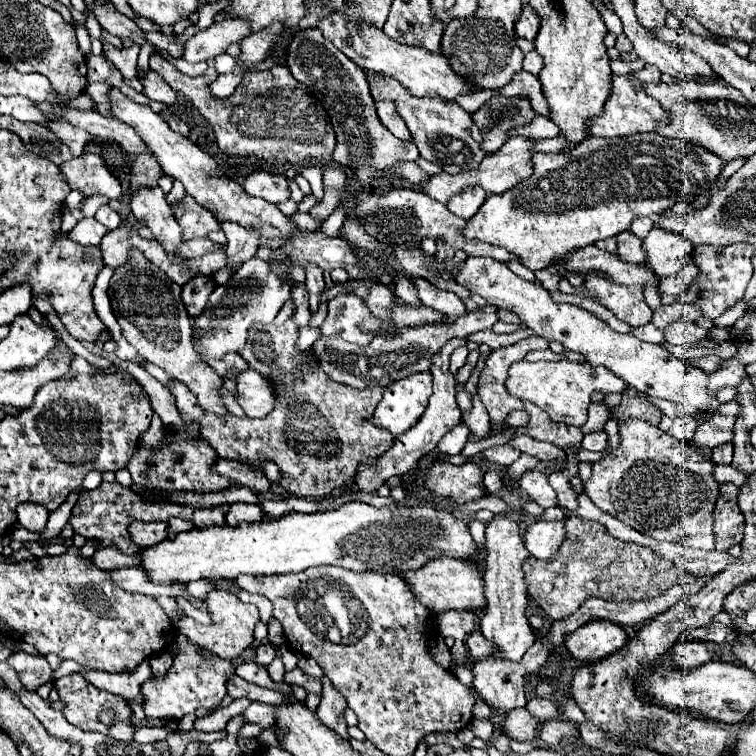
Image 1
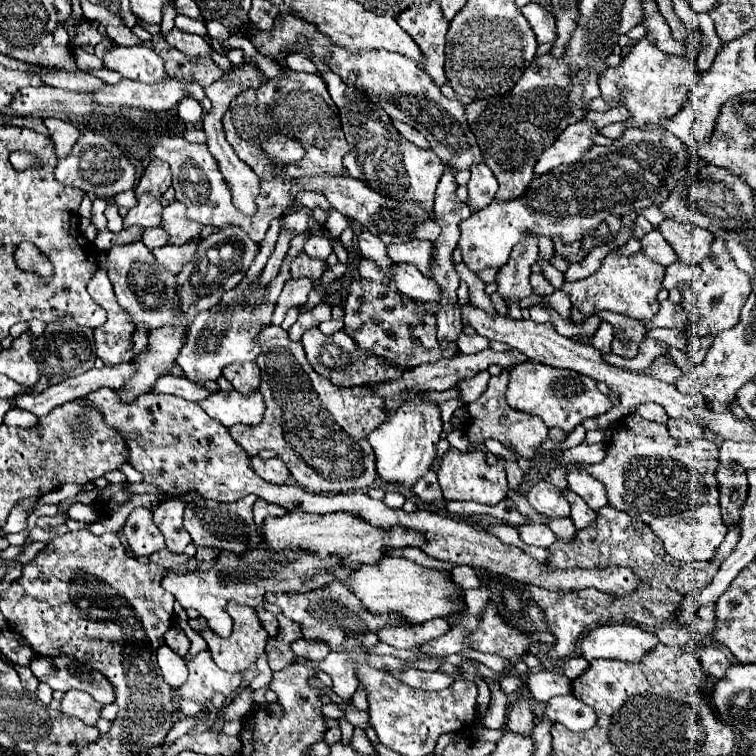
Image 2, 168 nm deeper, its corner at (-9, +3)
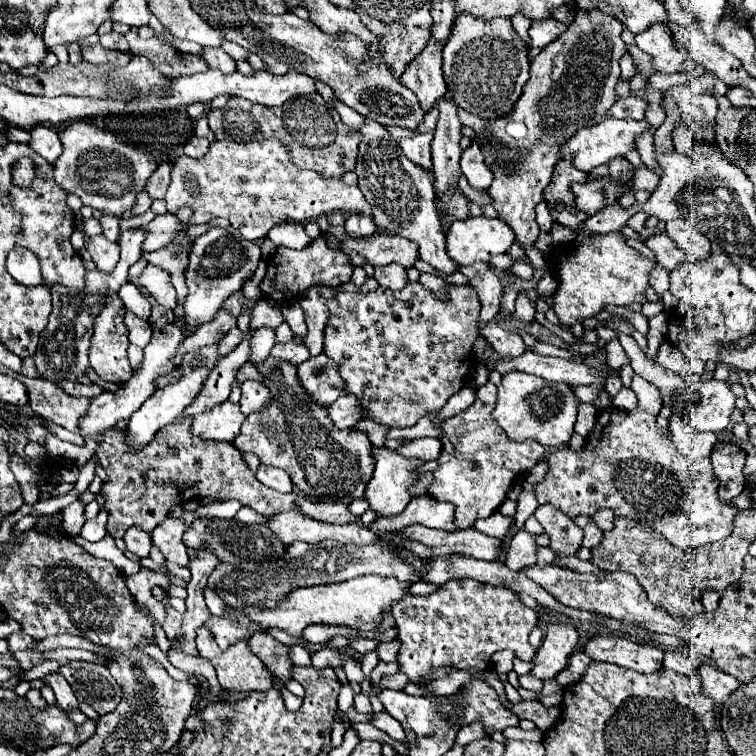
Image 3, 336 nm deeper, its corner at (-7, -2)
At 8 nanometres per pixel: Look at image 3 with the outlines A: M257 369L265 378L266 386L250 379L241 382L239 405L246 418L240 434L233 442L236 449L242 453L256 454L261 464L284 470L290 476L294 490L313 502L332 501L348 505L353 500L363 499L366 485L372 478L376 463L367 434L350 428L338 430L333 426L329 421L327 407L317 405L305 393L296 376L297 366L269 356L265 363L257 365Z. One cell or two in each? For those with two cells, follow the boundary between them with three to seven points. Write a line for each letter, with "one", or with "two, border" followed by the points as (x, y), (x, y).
A: two, border (266, 386), (270, 394), (269, 402), (263, 410), (246, 415)

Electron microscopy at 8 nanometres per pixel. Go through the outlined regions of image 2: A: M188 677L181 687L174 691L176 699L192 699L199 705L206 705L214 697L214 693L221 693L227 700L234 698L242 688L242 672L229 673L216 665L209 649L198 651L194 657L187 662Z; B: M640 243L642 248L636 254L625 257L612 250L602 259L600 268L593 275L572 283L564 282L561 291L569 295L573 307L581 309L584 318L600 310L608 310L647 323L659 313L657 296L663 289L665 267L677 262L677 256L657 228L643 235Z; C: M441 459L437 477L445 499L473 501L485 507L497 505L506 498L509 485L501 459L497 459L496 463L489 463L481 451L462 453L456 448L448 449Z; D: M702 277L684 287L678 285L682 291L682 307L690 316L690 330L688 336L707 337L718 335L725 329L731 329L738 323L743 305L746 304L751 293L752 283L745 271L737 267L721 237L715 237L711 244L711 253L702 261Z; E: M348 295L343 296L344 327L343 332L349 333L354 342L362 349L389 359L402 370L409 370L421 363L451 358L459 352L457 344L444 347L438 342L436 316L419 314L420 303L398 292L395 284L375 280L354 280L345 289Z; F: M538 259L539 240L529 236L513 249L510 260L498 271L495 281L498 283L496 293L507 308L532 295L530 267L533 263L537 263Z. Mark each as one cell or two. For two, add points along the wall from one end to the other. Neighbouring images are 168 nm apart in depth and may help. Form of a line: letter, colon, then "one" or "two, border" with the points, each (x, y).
A: one
B: two, border (641, 250), (646, 257), (661, 264), (664, 268)
C: one
D: one
E: one
F: one

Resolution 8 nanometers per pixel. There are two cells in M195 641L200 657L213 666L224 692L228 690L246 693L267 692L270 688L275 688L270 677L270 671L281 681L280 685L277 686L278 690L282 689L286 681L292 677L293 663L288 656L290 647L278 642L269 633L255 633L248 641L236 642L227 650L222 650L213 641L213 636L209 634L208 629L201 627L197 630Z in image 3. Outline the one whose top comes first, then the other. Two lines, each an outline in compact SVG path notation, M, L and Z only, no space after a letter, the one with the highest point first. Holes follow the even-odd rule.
M201 627L197 630L196 635L197 650L201 658L213 666L218 682L224 692L232 690L232 692L267 692L270 688L275 688L270 677L270 671L265 664L251 651L247 641L236 642L227 650L222 650L213 641L213 636L209 634L208 629Z
M255 633L247 643L253 654L281 681L277 688L282 689L286 681L292 677L293 663L288 656L290 647L278 642L269 633Z

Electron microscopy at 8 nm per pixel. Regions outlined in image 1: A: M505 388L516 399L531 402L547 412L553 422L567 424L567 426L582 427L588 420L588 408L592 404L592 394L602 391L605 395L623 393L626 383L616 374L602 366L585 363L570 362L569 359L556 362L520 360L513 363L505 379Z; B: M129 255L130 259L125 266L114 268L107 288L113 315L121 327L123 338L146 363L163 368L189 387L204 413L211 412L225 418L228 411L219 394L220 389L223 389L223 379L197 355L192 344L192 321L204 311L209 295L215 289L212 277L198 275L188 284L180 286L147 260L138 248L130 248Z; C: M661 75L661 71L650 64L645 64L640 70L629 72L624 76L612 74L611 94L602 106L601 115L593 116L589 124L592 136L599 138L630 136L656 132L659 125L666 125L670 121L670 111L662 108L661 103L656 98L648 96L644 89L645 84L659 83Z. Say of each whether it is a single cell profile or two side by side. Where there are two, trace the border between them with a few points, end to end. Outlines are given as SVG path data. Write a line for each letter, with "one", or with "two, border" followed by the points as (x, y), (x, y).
A: one
B: two, border (182, 286), (181, 301), (191, 321)
C: one

